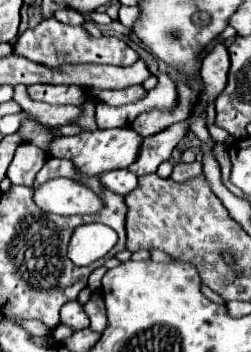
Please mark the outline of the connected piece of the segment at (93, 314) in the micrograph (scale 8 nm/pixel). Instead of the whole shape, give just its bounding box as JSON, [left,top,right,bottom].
[84,294,106,334]

